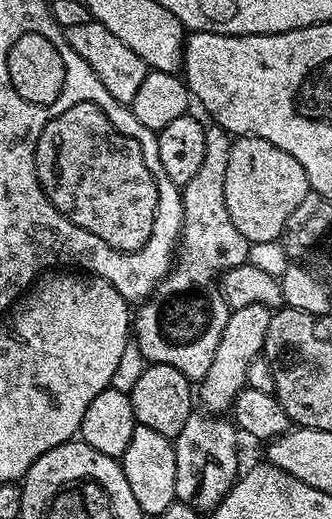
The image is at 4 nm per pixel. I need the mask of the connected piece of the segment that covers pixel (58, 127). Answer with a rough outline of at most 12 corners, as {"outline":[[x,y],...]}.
{"outline":[[82,101],[42,129],[35,171],[53,206],[107,210],[139,186],[137,140]]}

